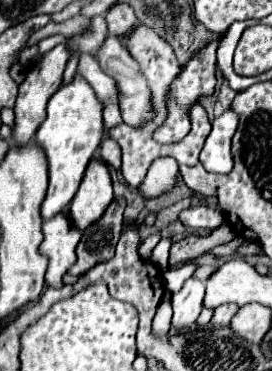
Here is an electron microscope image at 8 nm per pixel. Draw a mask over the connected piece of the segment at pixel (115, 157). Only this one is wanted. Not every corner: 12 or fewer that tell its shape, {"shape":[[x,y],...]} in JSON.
{"shape":[[112,137],[102,141],[100,153],[114,169],[120,169],[120,147]]}

